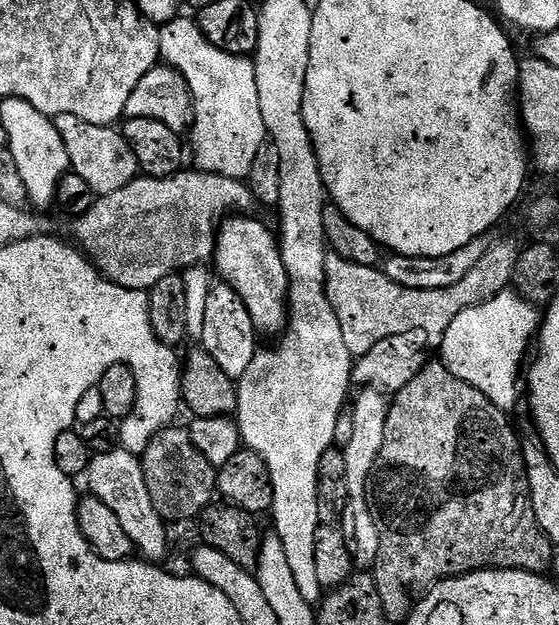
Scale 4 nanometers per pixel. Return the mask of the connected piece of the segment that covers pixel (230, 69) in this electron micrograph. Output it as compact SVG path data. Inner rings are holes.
M178 18L161 28L161 60L176 68L193 91L193 160L196 171L248 181L259 146L267 143L252 59L232 56L207 42L196 19Z

